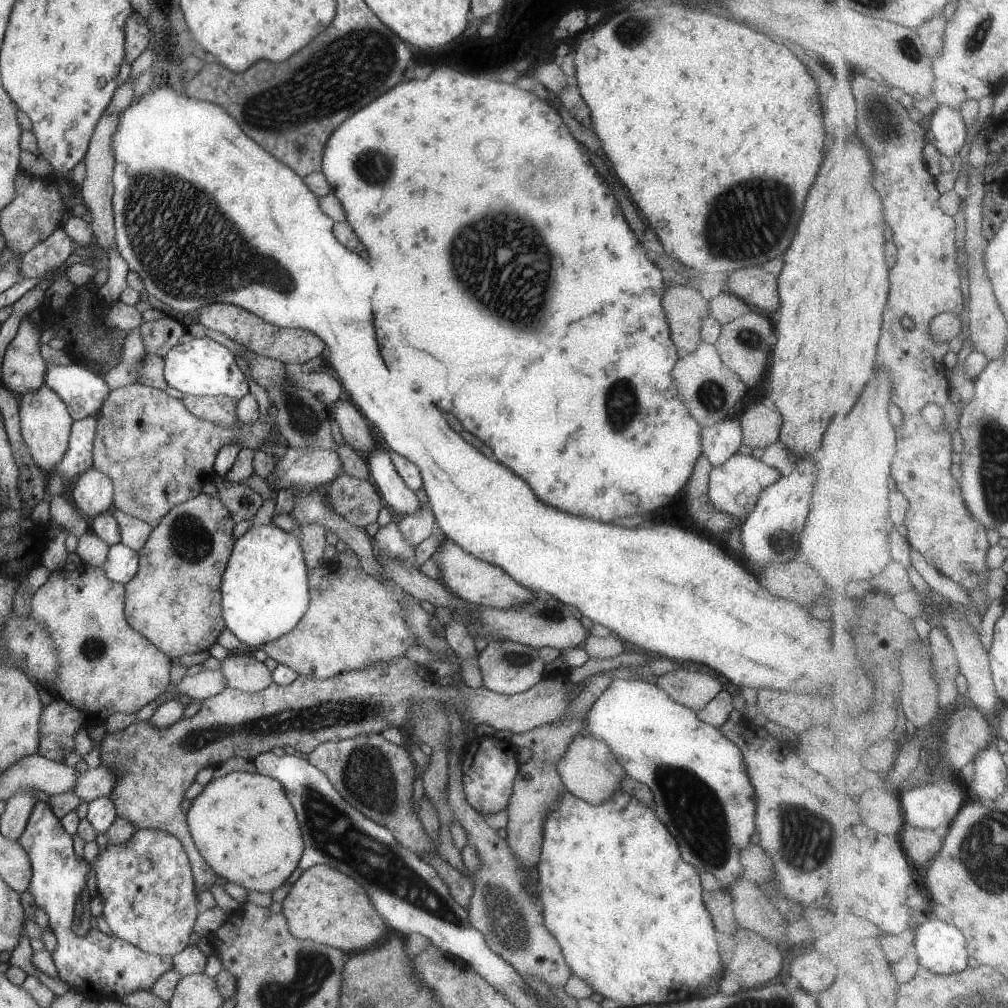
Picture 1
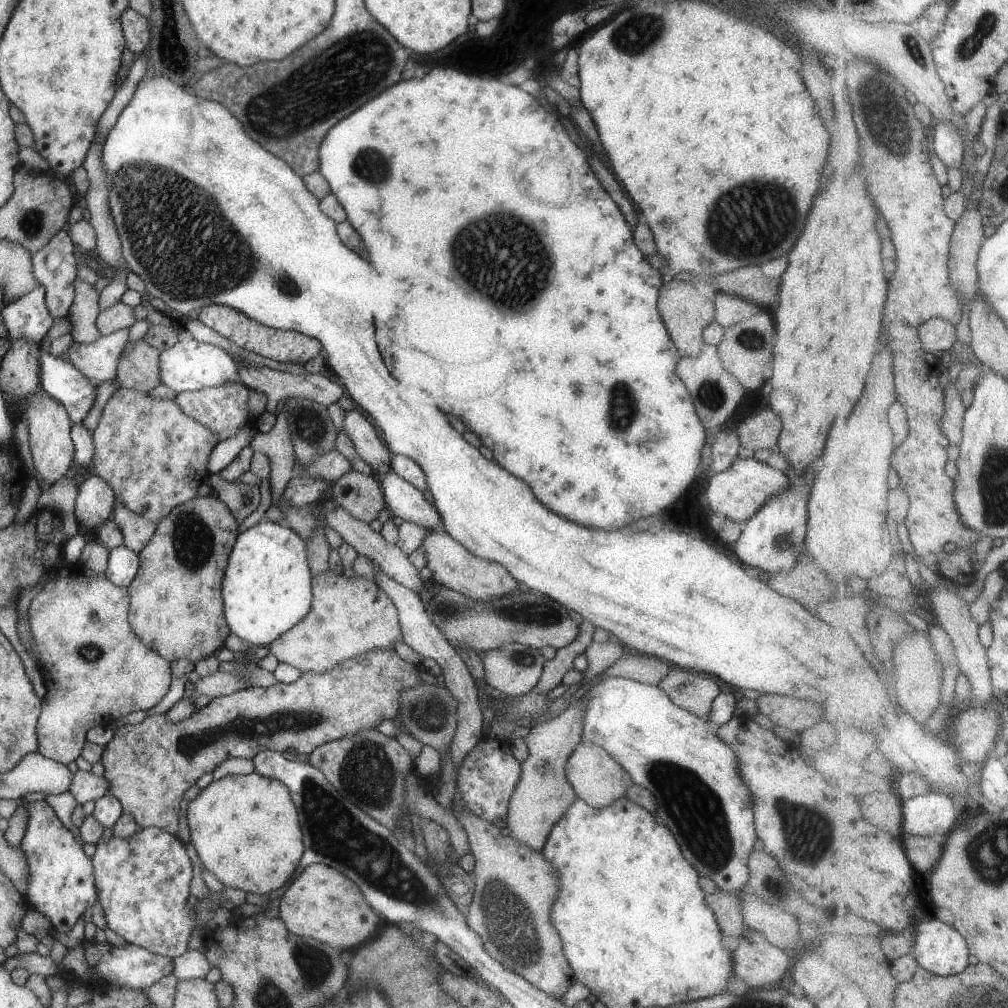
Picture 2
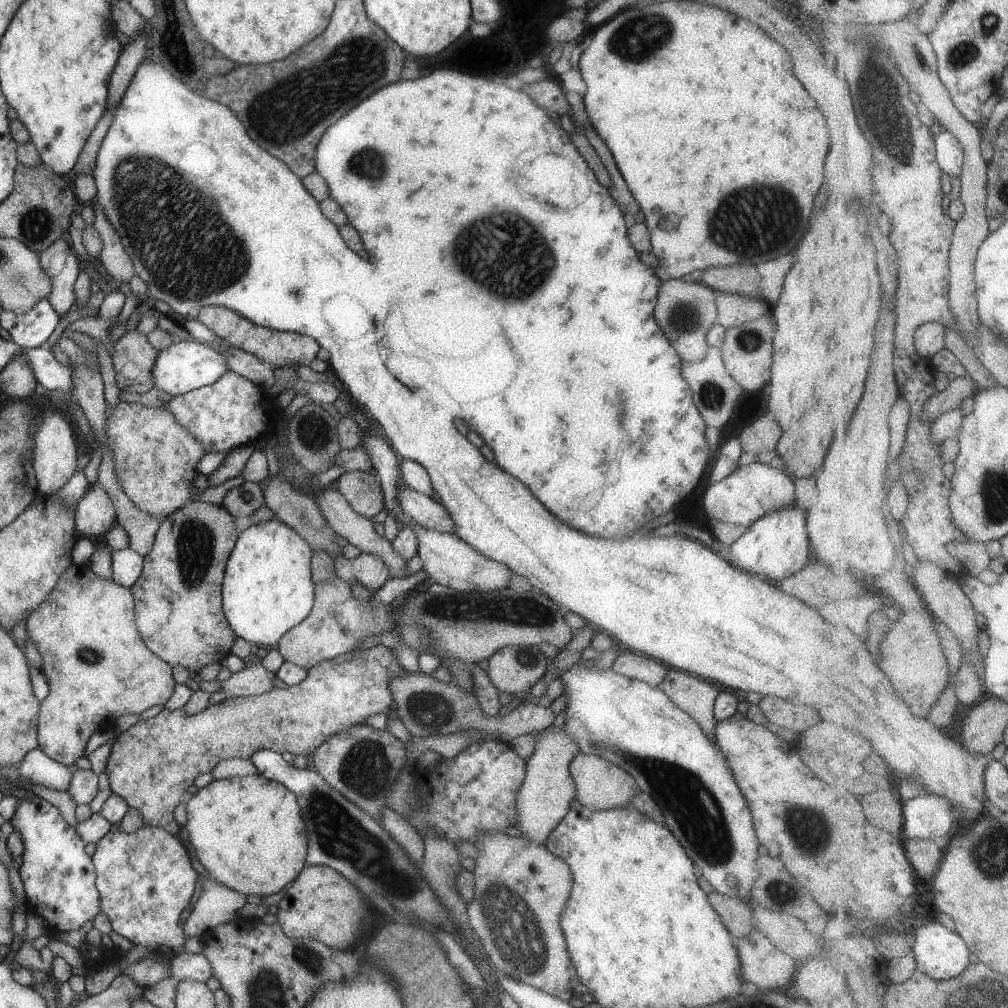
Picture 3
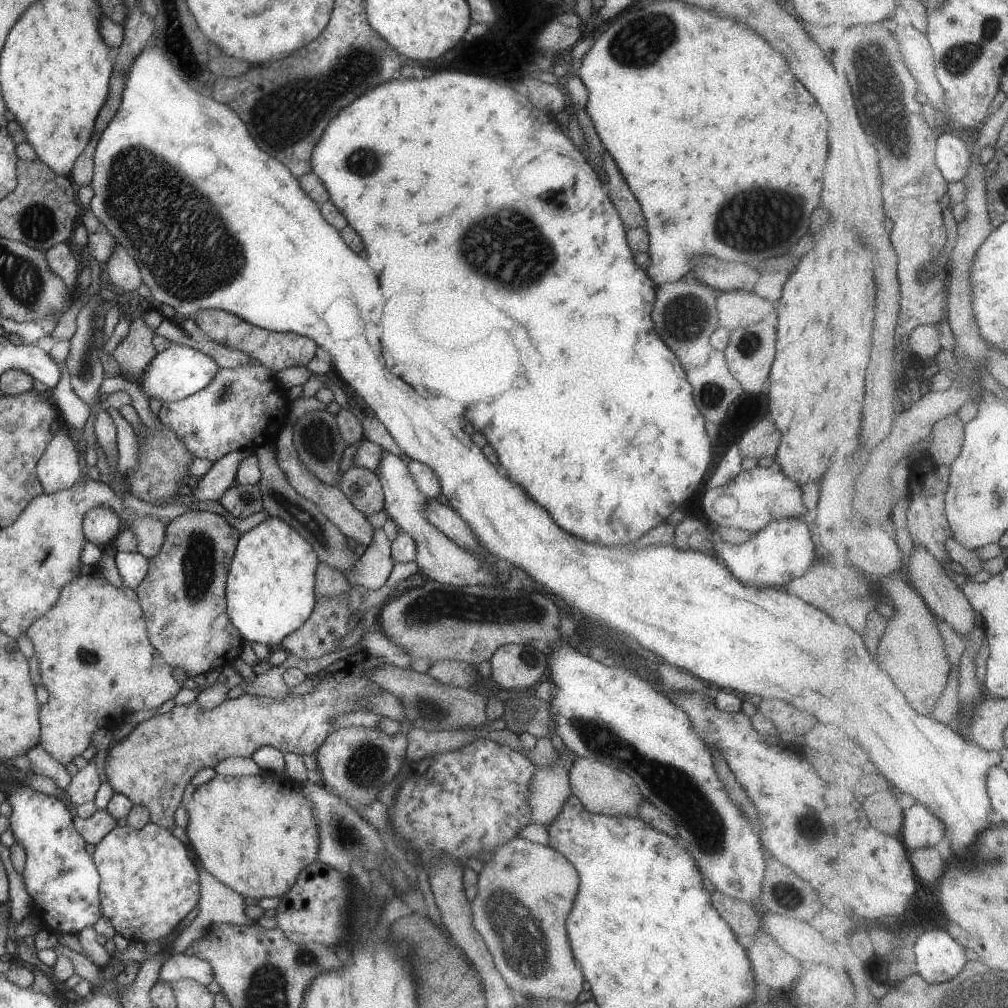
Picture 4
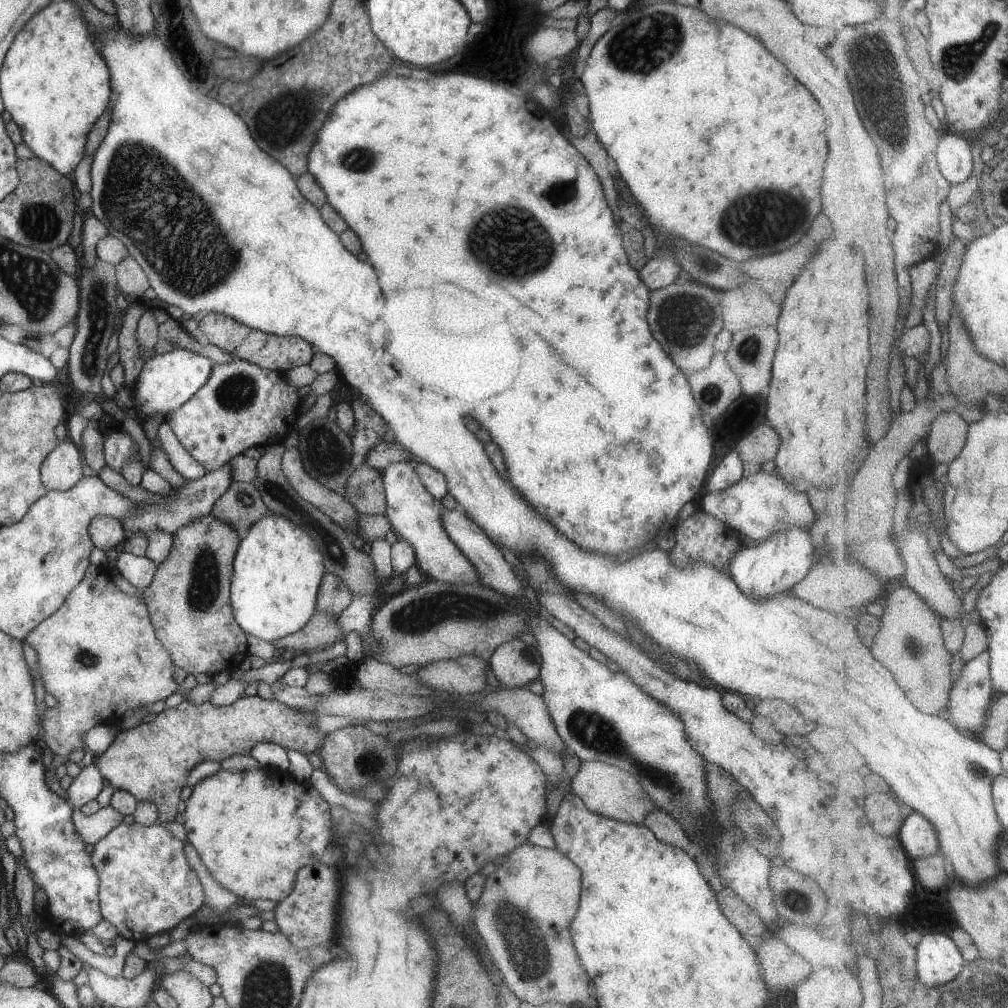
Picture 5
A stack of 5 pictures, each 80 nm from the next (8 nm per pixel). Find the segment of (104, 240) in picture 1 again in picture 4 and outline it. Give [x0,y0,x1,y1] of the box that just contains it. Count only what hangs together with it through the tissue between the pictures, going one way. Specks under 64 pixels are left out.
[105,242,142,292]

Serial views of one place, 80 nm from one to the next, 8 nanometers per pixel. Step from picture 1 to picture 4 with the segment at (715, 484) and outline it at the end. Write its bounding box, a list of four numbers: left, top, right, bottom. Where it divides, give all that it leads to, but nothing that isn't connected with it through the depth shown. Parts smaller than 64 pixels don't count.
[701,466,811,534]

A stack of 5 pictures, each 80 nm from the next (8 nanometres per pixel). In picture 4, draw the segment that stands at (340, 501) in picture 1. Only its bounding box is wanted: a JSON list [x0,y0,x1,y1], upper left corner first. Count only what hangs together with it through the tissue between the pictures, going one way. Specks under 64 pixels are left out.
[338,466,384,516]

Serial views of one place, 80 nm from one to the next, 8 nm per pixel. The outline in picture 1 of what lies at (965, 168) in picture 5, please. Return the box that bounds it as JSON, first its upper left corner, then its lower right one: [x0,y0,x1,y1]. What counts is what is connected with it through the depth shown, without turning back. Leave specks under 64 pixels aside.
[930,105,967,160]

